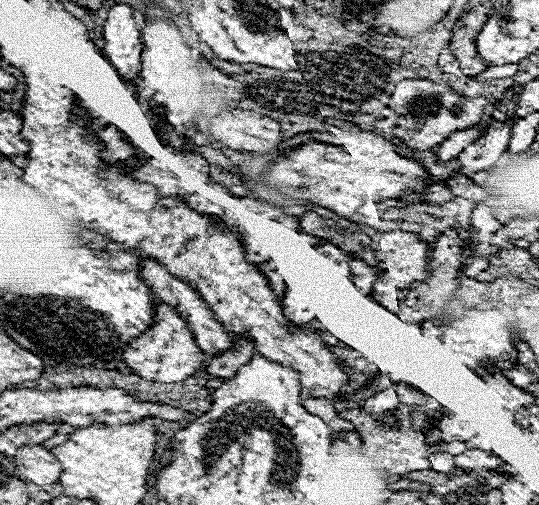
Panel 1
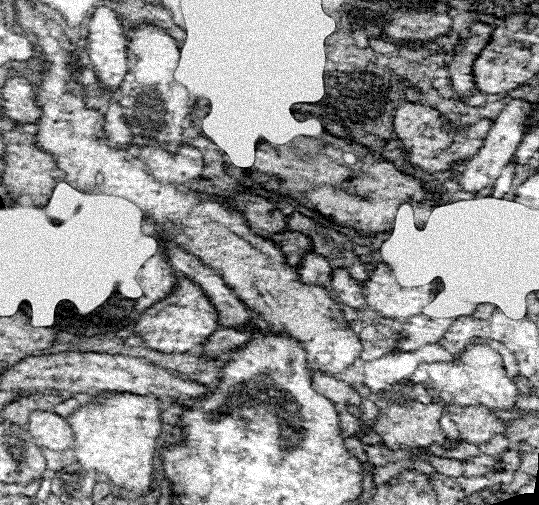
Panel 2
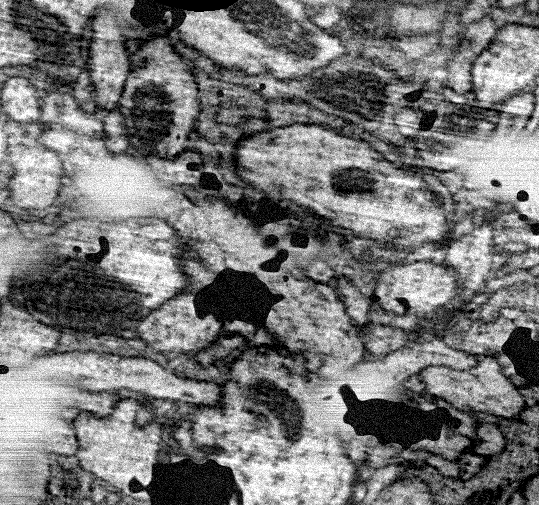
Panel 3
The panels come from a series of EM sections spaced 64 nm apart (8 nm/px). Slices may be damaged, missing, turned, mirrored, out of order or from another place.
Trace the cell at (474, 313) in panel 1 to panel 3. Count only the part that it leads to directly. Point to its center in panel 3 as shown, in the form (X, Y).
(484, 389)

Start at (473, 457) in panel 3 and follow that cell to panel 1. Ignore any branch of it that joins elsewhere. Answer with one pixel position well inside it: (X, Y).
(474, 459)

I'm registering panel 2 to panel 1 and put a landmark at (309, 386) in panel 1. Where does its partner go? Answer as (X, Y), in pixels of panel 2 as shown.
(316, 355)

